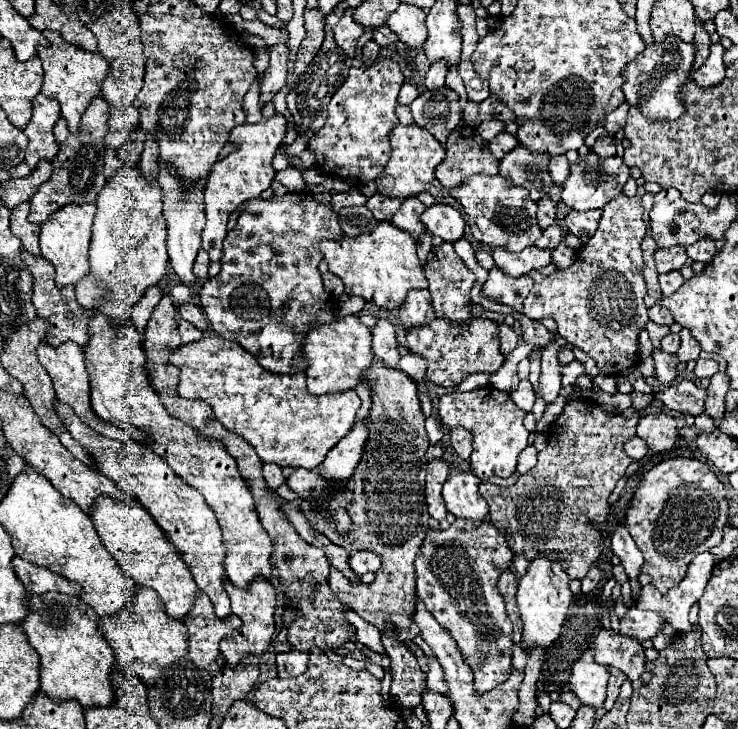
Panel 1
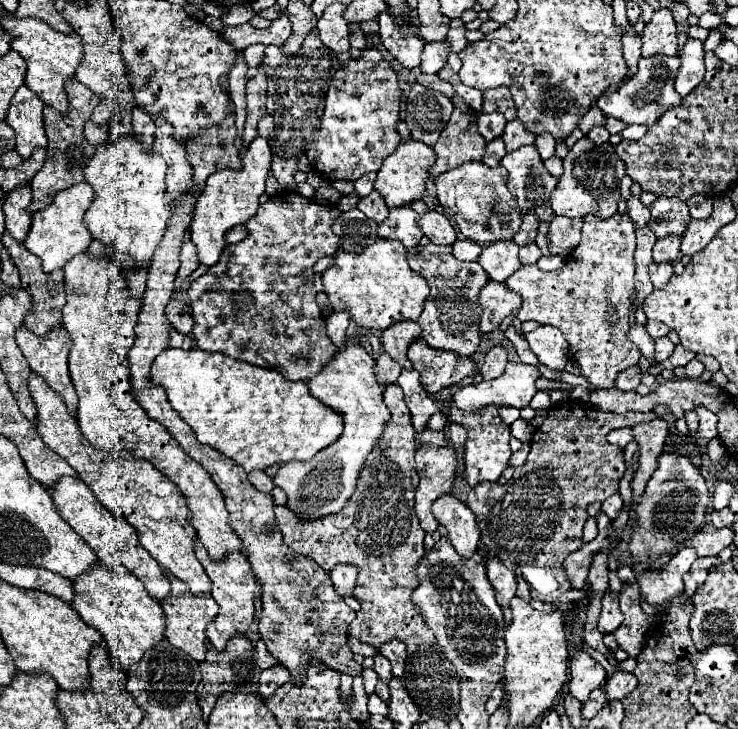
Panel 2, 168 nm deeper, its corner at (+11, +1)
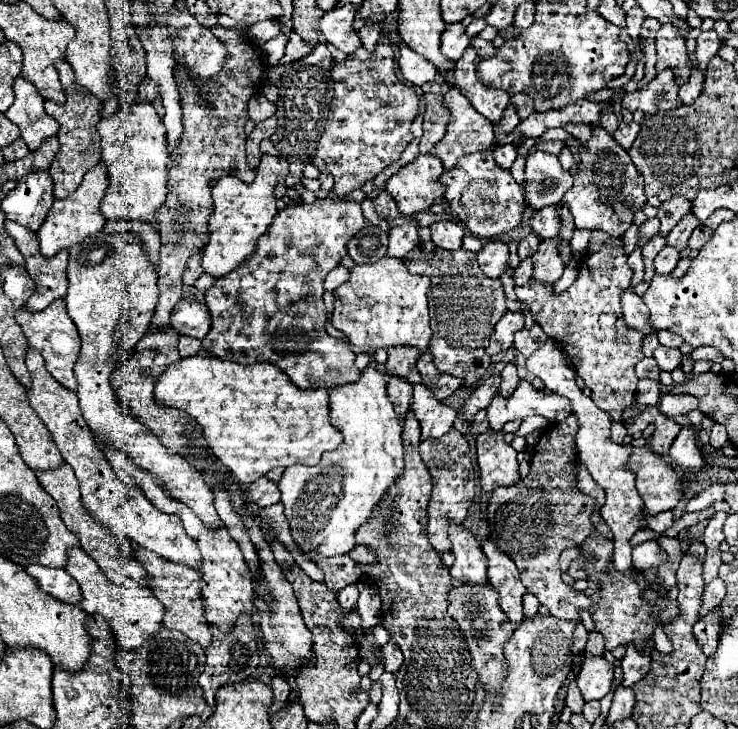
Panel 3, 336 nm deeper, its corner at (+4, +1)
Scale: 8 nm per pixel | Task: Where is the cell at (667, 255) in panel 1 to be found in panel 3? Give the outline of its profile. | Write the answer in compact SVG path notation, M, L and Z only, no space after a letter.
M688 212L688 214L672 228L672 232L670 232L670 236L666 238L666 242L682 252L684 248L688 248L688 238L690 238L692 230L694 230L698 224L700 224L700 220L696 220L696 216L694 216L692 212Z

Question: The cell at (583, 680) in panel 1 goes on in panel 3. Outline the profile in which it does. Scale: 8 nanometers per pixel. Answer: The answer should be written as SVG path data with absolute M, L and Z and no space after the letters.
M586 654L580 674L576 678L578 688L586 702L602 700L610 692L610 684L614 680L614 664L600 656Z

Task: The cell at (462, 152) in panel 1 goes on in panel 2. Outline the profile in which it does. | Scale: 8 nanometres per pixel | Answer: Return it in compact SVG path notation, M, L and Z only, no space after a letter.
M459 96L453 98L453 104L455 104L455 110L451 114L451 120L443 128L437 144L433 146L437 160L429 168L431 178L437 178L439 174L451 168L457 168L465 162L483 160L483 150L487 142L477 132L475 116Z

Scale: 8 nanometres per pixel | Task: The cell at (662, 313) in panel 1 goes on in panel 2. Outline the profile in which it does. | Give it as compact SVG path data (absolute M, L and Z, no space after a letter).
M647 320L645 328L647 328L647 332L651 334L651 338L659 338L659 336L667 336L667 332L669 332L669 328L667 328L665 324L661 324L661 322L655 322L655 320Z

